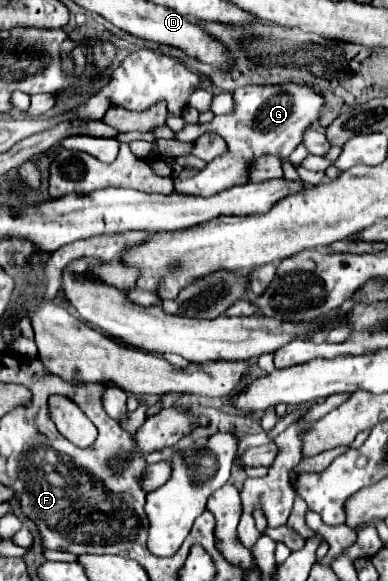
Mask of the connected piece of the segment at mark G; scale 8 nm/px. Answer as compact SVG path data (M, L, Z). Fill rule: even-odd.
M248 85L234 91L234 111L216 115L210 123L186 123L182 131L174 133L176 139L194 139L202 133L218 133L228 143L228 153L208 163L206 169L186 177L174 179L174 191L182 195L210 197L234 185L248 183L248 165L260 155L288 157L300 145L304 131L318 123L322 109L322 95L308 85Z

